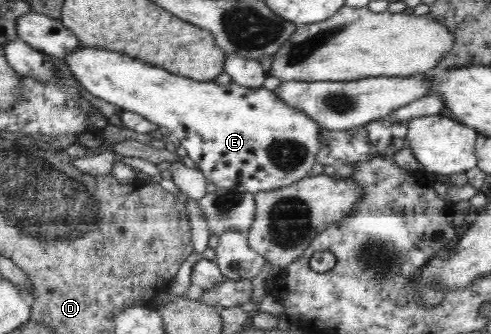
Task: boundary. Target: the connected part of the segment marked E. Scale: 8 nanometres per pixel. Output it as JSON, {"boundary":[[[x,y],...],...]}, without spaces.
{"boundary":[[[82,47],[68,56],[65,64],[75,81],[94,97],[113,103],[122,110],[139,113],[148,121],[166,127],[171,138],[178,138],[190,159],[198,163],[206,181],[222,189],[238,187],[242,193],[256,193],[288,187],[303,180],[318,163],[319,149],[322,148],[322,127],[303,110],[288,105],[268,88],[250,88],[234,81],[230,85],[218,85],[213,80],[196,81],[102,48]]]}

